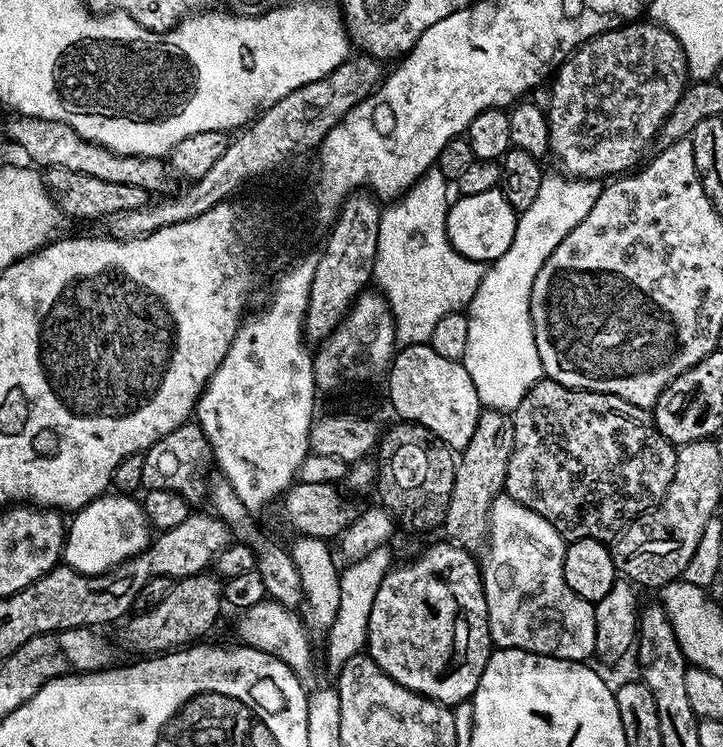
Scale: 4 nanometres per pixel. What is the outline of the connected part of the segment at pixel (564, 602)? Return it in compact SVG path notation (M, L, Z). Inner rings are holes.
M501 494L494 498L494 502L490 506L490 514L488 515L488 538L486 541L486 551L483 553L483 555L485 554L484 560L482 558L482 579L484 582L484 597L486 598L486 606L488 607L488 625L490 626L490 634L492 635L492 643L497 649L517 648L518 650L526 650L527 652L536 652L540 656L553 656L559 660L588 662L593 659L596 651L596 639L594 638L594 614L596 613L596 606L593 601L583 600L578 594L574 594L574 590L570 590L570 586L566 586L564 578L565 547L566 541L564 537L558 534L558 530L554 530L554 526L550 526L550 522L546 522L546 518L542 518L534 510L522 506L514 498L507 496L507 494Z

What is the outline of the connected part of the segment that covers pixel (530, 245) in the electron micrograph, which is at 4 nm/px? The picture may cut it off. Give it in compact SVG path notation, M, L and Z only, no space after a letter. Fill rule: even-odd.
M545 175L538 189L538 198L534 198L530 210L519 213L510 250L487 265L482 282L466 309L470 338L462 363L470 378L474 378L474 390L478 390L484 408L511 413L542 378L530 318L530 290L534 290L534 278L538 278L538 270L542 270L546 258L554 254L558 242L562 242L562 238L566 238L586 214L590 214L590 206L594 206L600 197L600 180L555 175Z

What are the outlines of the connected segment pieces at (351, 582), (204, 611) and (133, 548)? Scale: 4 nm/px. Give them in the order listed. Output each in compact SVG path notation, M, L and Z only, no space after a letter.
M389 549L368 553L362 559L349 563L340 572L338 613L335 614L331 629L326 633L326 664L332 674L338 674L350 660L359 655L367 645L370 610L373 609L374 596L378 592L382 578L393 565Z
M208 575L188 576L175 581L170 594L166 594L166 598L162 598L154 610L137 612L125 619L122 624L124 629L120 632L121 642L130 651L140 652L136 654L163 654L199 641L196 640L199 636L206 635L215 626L222 609L221 581Z
M105 494L85 504L66 528L62 560L75 572L96 576L136 556L150 543L150 521L139 499L128 494Z

